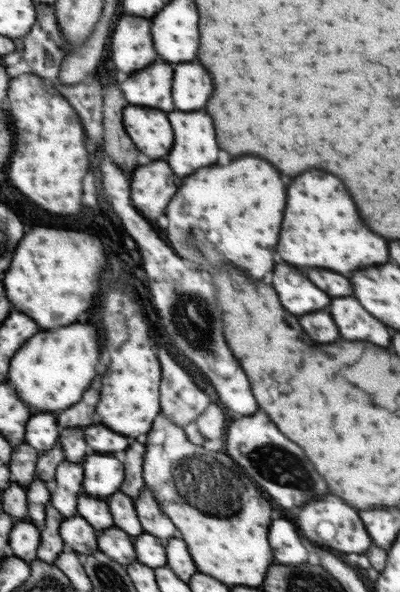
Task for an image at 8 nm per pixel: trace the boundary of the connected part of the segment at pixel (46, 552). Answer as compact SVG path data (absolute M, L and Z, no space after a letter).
M50 503L48 522L45 529L42 530L43 543L39 550L40 559L50 564L55 564L58 557L68 550L65 538L61 533L65 518L63 513L57 509L57 506Z

